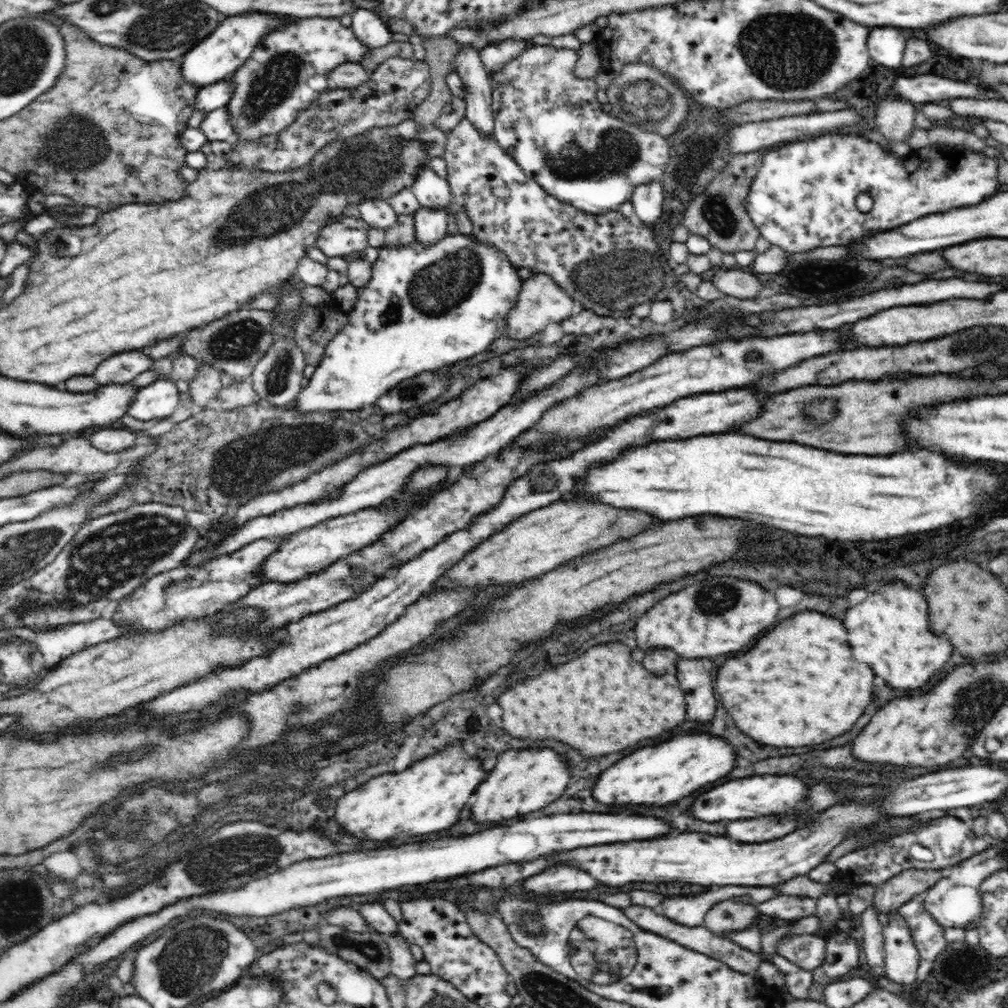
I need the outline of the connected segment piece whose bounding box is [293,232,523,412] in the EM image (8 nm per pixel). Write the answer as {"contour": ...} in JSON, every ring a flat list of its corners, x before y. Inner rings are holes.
{"contour":[[460,232,454,235,446,234,440,242,436,242,430,248,424,248,415,238,414,242,410,242,408,246,382,246,377,259,373,264,370,282,364,287,356,287,358,301,348,314,348,317,350,317,348,324,328,342,322,360,309,378,307,386,302,387,297,397,293,400,293,408,297,412,360,410,360,408,372,406,382,394,386,394,388,390,395,387,402,379,412,378,422,371,435,371,436,369,455,364,459,360,470,358,482,352,482,350,486,350,488,346,492,346,495,338,502,336,506,326,505,318,509,308,517,301,517,294,523,283,523,280,516,274,518,268,514,267,504,254,498,252,489,244,480,242,472,234,464,236]]}

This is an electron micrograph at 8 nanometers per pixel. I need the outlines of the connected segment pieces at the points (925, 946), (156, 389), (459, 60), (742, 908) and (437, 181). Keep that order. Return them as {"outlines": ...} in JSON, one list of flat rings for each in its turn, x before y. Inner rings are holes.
{"outlines":[[[910,901,899,909,899,915,904,919,914,944,919,952,916,982,928,980,936,958,944,952,947,940,943,926,940,926,924,909,924,902]],[[158,379,148,386,140,387,131,401,127,414,138,420,167,418,171,416,179,403,175,379]],[[464,44,456,54,455,68,466,86,464,97,466,103,465,118,480,132,482,137,493,138,494,113,492,112,492,83,490,75,482,64,480,49]],[[730,898,714,904,710,912,705,914,703,926,708,930,724,935,726,932,736,932,752,927,752,920,756,918,758,906,748,898]],[[429,167,418,169,410,188,424,208,448,208,453,204,449,182]]]}

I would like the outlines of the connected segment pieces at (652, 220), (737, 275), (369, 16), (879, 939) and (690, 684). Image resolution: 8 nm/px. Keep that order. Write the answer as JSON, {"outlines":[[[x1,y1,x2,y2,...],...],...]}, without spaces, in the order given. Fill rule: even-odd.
{"outlines":[[[659,182,638,185,630,202,634,209,635,221,643,225,656,224,662,216,664,190]],[[718,267,710,272,708,278,724,295,736,298,754,298,764,288,764,283,754,272,742,271,739,267]],[[358,7,351,14,351,28,356,37,366,47,380,48,386,46,392,39,392,32,387,23,384,23,375,11]],[[874,906,868,907,861,914,863,929,862,946,864,948,867,963,876,975,884,976,884,937,883,926,878,922]],[[680,657,675,668,678,668,680,688,686,694,688,718,710,722,716,712,716,696,712,688,712,678,702,666,702,660]]]}

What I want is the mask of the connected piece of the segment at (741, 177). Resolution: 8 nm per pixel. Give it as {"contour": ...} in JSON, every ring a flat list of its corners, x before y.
{"contour":[[756,151,748,154,735,155,726,168,718,170,712,182,704,188,704,193,688,202,682,224,691,234,700,235,708,239,712,247,719,248,724,253,754,250,756,240,760,238,760,231,753,225,745,209,748,192,756,173,762,166,763,156]]}

